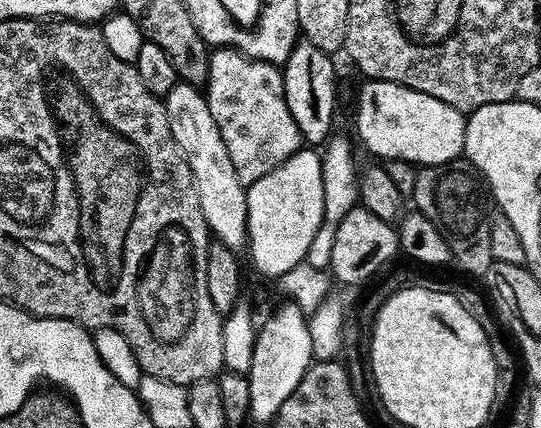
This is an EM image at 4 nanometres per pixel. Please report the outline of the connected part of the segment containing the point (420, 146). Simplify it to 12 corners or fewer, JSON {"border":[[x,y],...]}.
{"border":[[362,81],[357,134],[381,160],[443,166],[466,115],[394,82]]}

